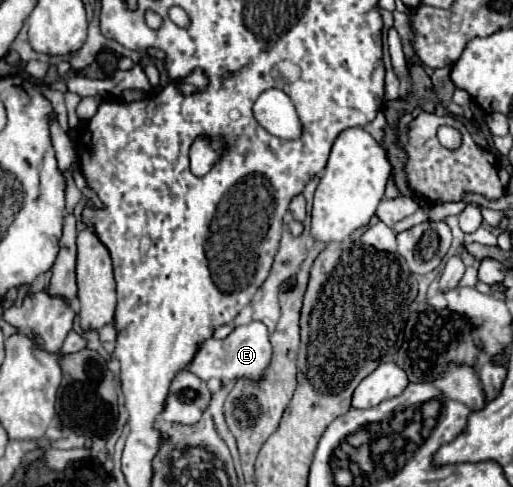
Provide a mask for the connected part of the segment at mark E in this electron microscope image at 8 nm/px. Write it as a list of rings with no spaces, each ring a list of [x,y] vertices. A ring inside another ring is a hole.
[[[252,321],[250,325],[236,327],[226,339],[206,339],[198,347],[198,353],[194,355],[192,363],[188,365],[188,371],[200,377],[202,381],[208,381],[212,377],[216,379],[240,379],[250,377],[258,379],[264,369],[270,363],[270,341],[268,341],[268,329],[260,321]]]

